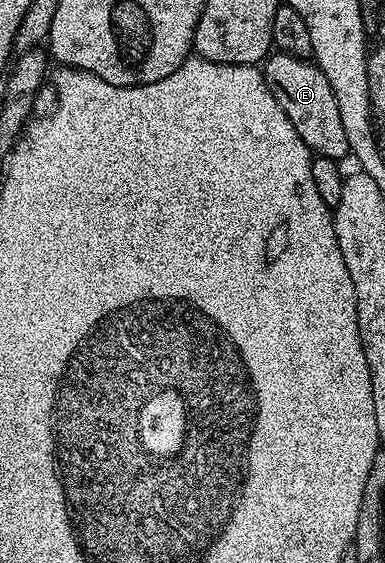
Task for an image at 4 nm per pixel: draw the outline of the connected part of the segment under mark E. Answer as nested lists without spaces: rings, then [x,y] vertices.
[[[282,53],[268,54],[261,67],[265,77],[265,85],[269,85],[269,93],[277,97],[277,105],[285,109],[285,117],[297,129],[297,137],[305,141],[305,145],[315,155],[343,161],[351,155],[349,137],[345,133],[345,125],[341,125],[341,113],[337,109],[337,97],[329,85],[329,77],[314,62],[298,59]]]

